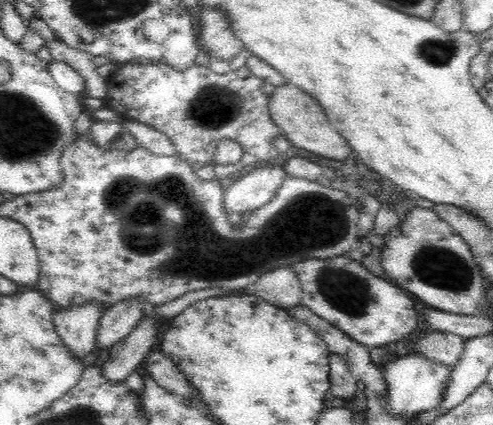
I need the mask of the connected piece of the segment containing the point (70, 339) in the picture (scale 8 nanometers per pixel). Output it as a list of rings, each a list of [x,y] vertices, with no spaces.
[[[87,302],[54,313],[57,335],[75,357],[87,359],[85,355],[96,349],[100,317],[106,308],[97,302]]]

